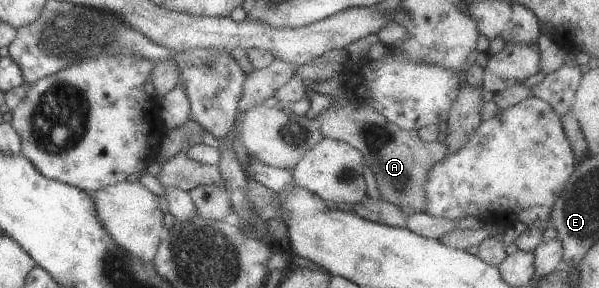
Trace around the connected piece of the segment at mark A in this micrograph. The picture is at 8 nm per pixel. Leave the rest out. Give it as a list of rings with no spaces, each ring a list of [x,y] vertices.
[[[354,101],[342,108],[332,108],[329,104],[313,119],[322,137],[344,141],[361,152],[363,164],[370,168],[382,200],[398,207],[410,207],[416,213],[423,212],[425,196],[422,183],[428,169],[445,157],[445,142],[421,141],[415,130],[398,128],[375,110]]]

